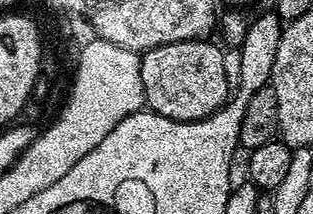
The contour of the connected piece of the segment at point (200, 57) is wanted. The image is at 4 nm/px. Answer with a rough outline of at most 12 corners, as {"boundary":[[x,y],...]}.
{"boundary":[[213,42],[140,56],[143,100],[174,121],[227,104],[227,61]]}

